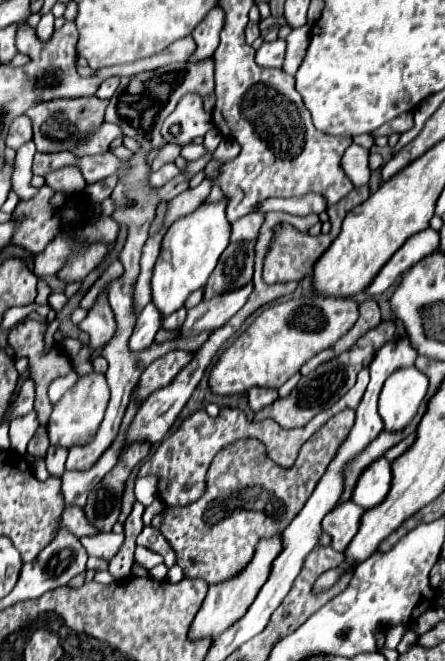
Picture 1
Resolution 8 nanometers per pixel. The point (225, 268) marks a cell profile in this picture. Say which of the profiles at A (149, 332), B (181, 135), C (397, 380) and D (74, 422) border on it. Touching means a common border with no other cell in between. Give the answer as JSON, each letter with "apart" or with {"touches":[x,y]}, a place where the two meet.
{"A":"apart","B":"apart","C":"apart","D":"apart"}

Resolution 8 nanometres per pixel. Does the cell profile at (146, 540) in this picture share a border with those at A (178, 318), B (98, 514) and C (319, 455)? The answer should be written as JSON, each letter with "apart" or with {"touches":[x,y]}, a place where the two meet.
{"A":"apart","B":"apart","C":{"touches":[168,543]}}

